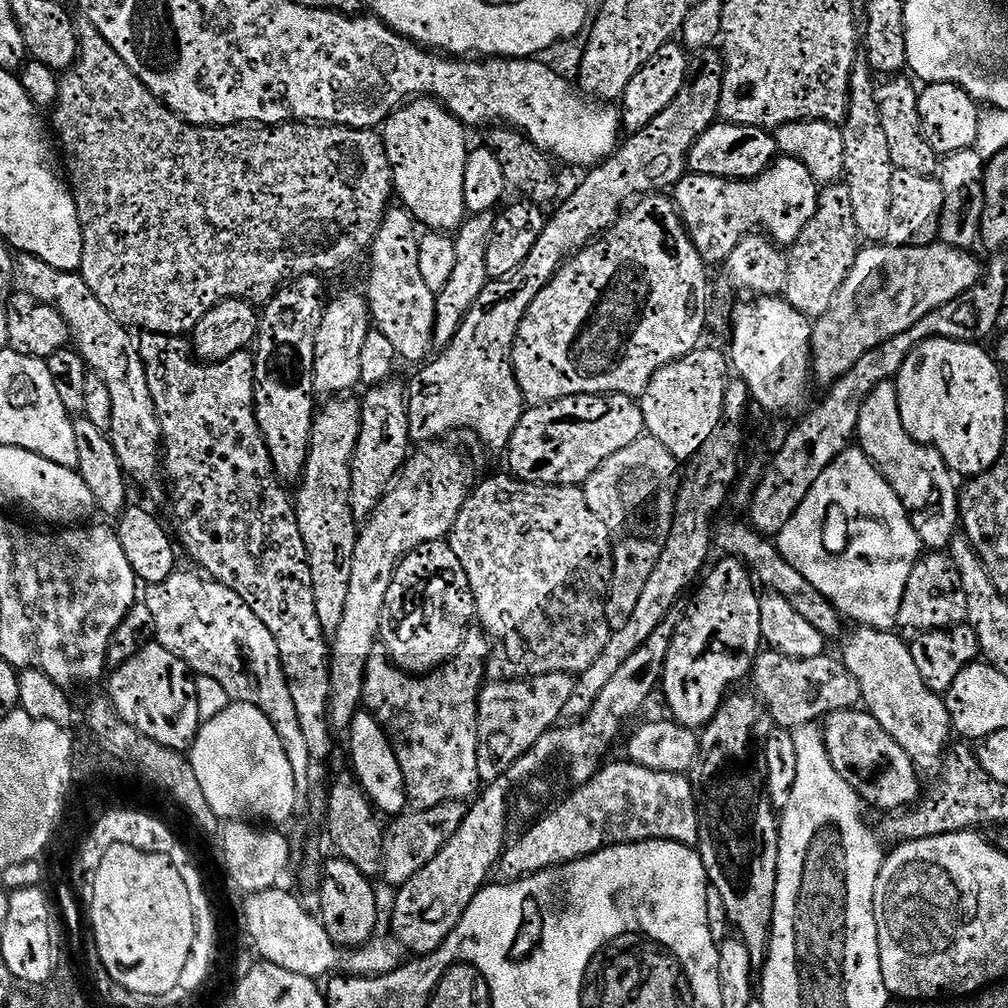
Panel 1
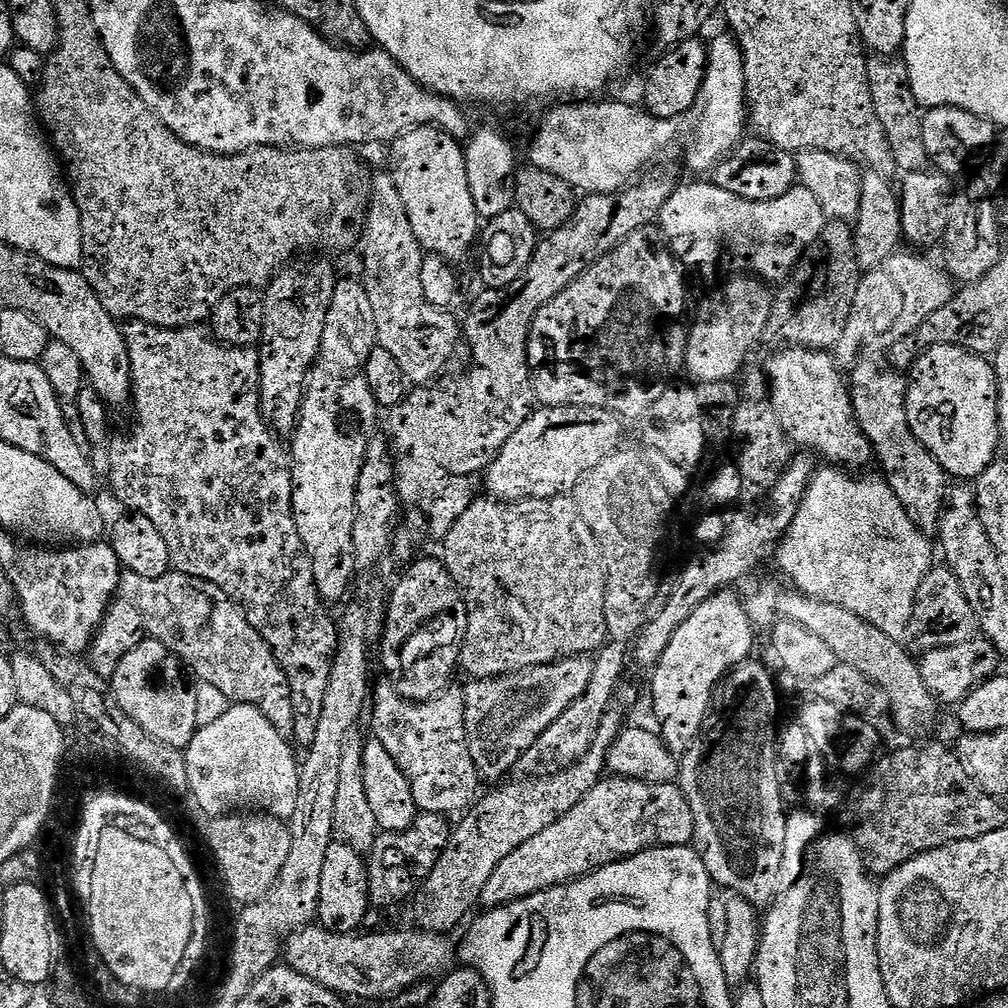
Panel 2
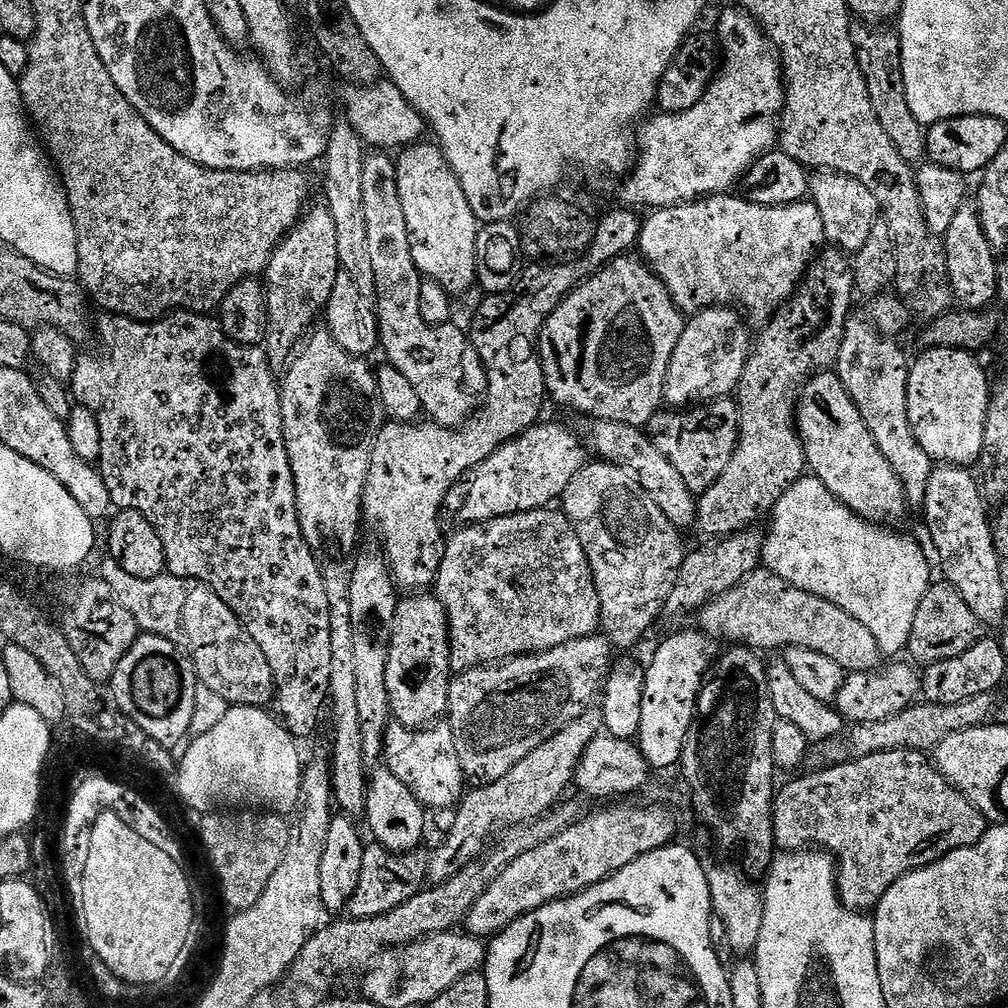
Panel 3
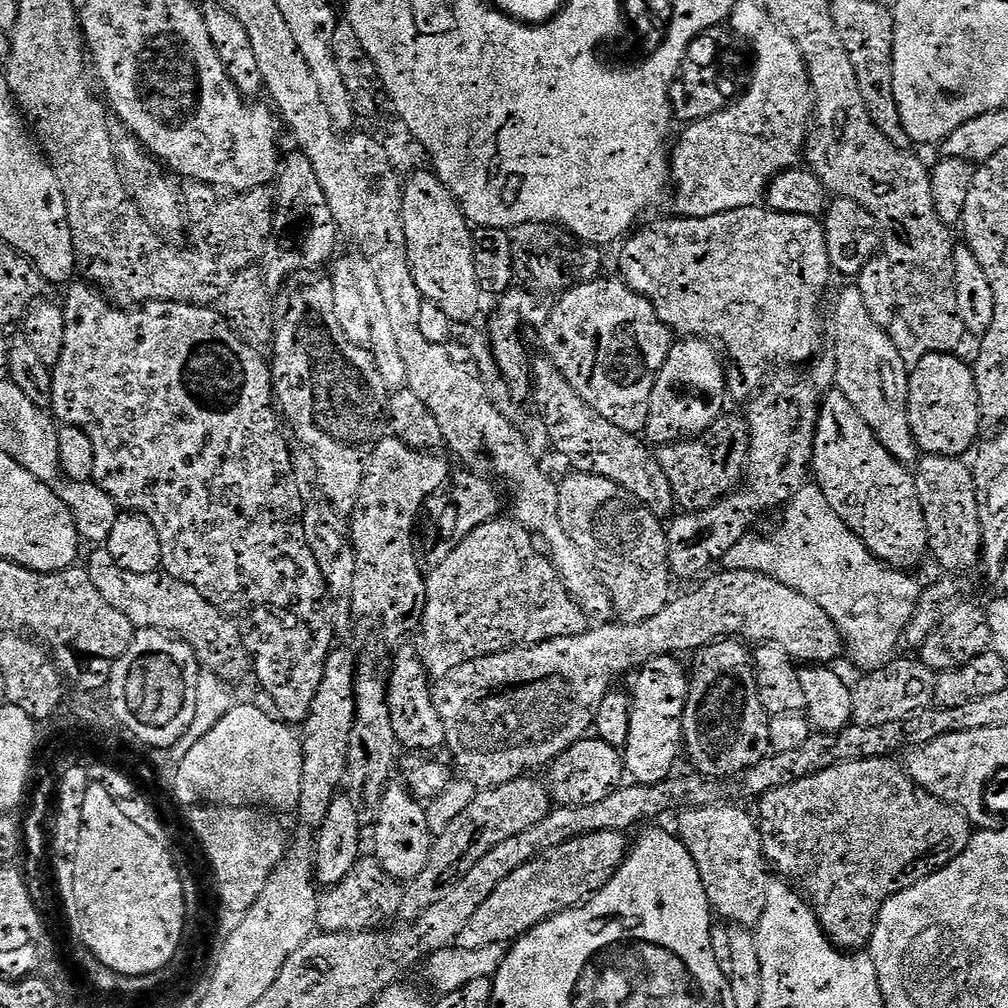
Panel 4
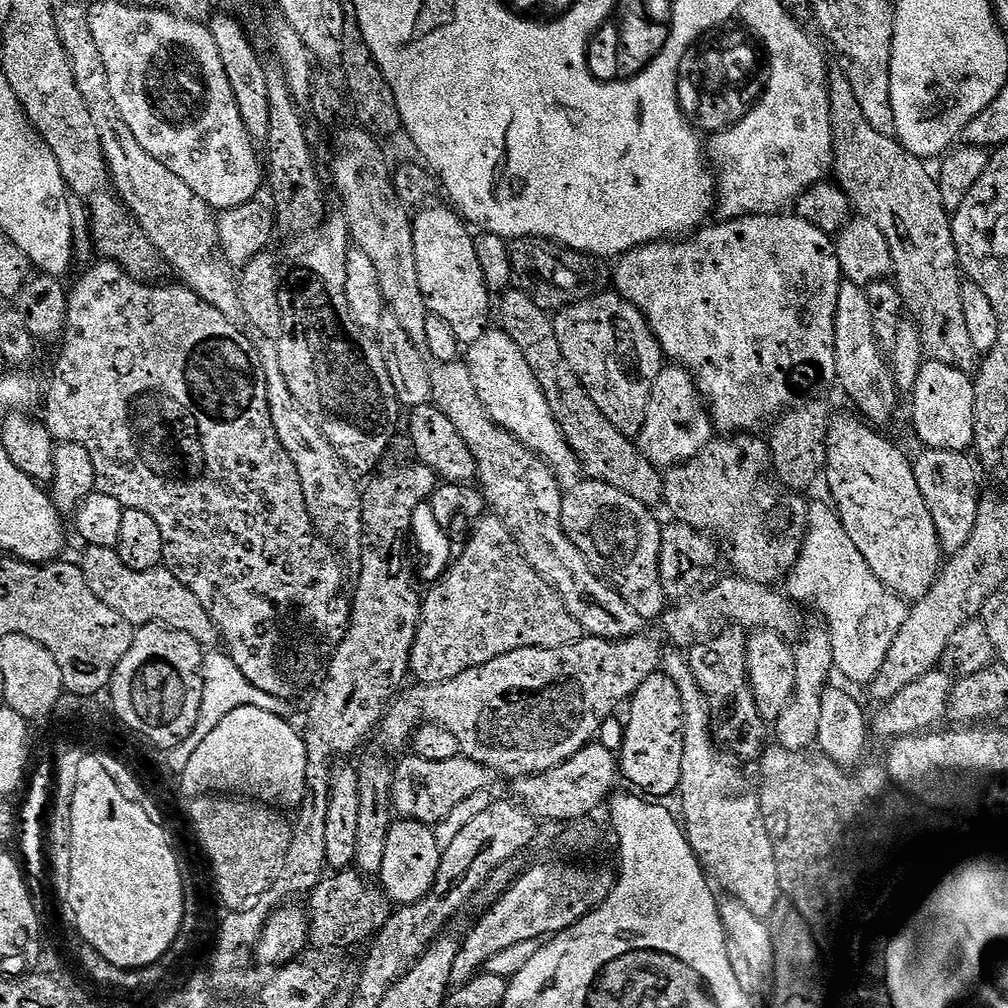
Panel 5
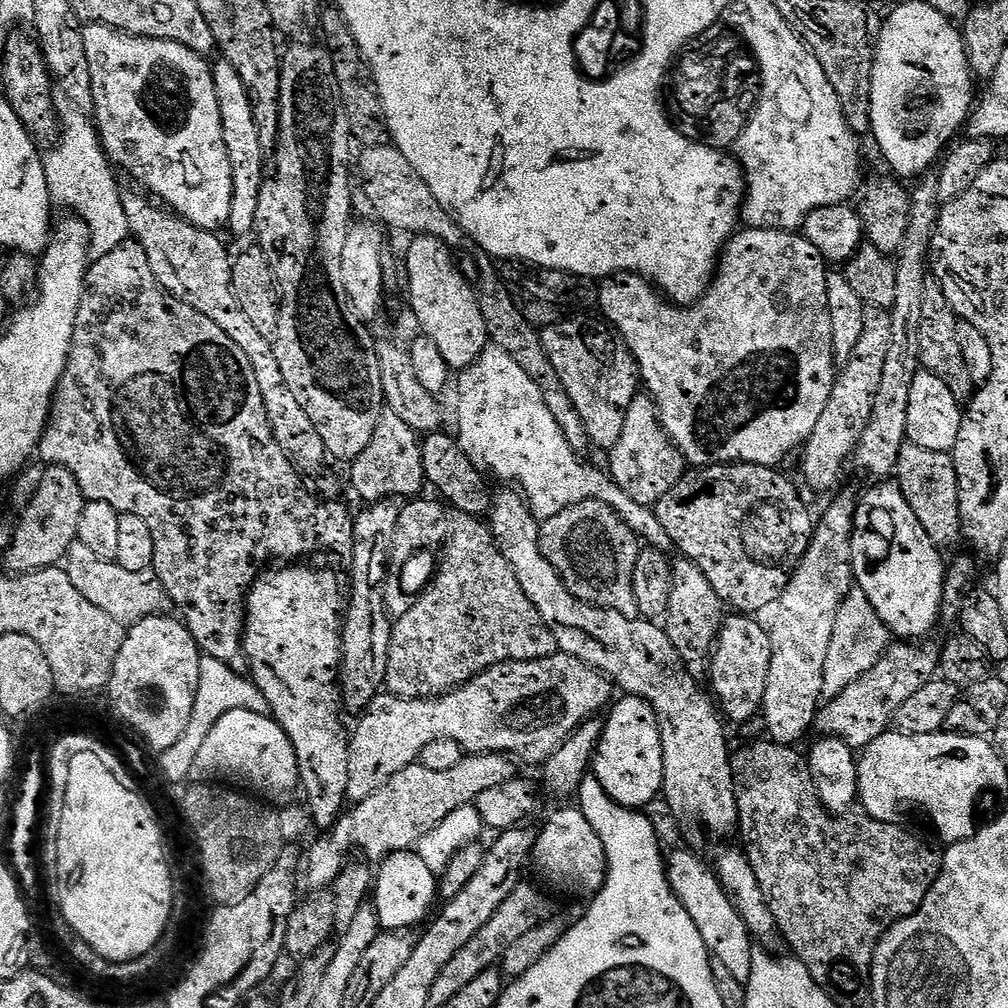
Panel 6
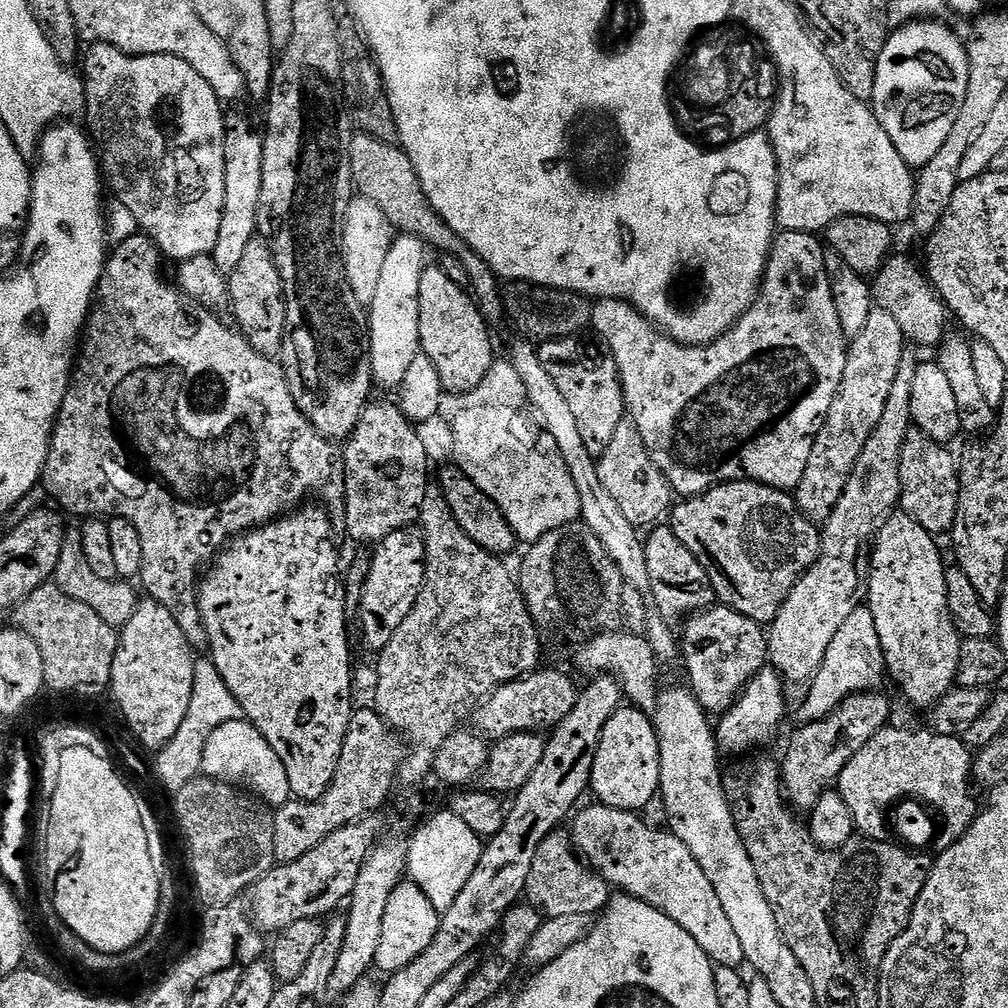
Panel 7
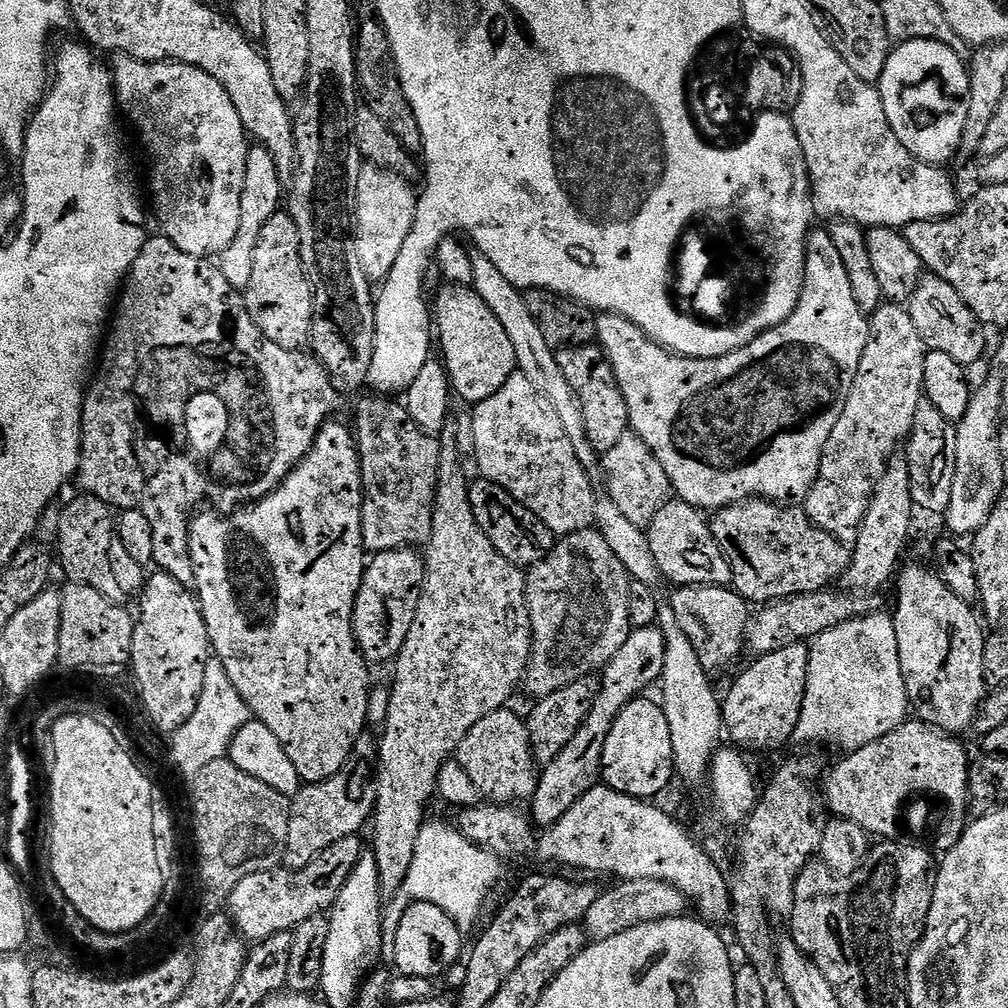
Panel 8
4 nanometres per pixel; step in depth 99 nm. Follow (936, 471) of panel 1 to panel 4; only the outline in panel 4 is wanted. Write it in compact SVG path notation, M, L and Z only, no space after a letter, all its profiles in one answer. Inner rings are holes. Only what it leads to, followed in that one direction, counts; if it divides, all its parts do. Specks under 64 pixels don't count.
M854 286L841 290L836 300L836 388L850 398L850 406L862 414L866 426L870 426L878 442L886 446L890 455L898 463L912 466L922 453L910 430L908 417L910 364L904 361L899 346L888 335L885 329L878 326L878 322L874 322L874 318L870 318L862 299L862 290Z

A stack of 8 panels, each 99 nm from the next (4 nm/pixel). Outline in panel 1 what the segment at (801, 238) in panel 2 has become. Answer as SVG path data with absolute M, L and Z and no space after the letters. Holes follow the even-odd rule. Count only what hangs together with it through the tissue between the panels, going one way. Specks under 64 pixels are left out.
M781 155L771 166L764 169L764 196L748 196L756 188L755 179L741 180L739 178L725 178L723 176L697 176L685 174L674 185L674 203L680 220L688 229L692 240L708 240L712 232L728 232L732 240L736 240L736 232L743 232L745 236L752 230L748 224L758 224L762 230L773 236L777 245L791 246L802 234L802 230L814 218L820 188L809 170L798 160ZM704 232L704 236L700 236Z

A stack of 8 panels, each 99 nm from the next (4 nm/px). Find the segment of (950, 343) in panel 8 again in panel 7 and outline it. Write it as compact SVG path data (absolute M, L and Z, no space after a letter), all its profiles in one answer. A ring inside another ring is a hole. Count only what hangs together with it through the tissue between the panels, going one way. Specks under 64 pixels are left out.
M895 255L891 262L875 279L872 291L873 301L880 309L892 314L902 327L904 336L920 346L937 347L949 331L950 312L945 302L938 298L939 291L932 285L923 269L910 258L904 259Z

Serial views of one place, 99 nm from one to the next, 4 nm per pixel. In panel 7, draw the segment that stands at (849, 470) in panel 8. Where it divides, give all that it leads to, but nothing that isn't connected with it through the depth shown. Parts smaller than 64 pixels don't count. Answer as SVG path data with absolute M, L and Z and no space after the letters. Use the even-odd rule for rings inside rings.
M877 306L873 307L866 326L855 333L848 350L846 374L842 378L840 393L836 395L834 406L825 419L824 429L816 439L800 487L794 492L800 511L813 521L824 522L834 510L863 447L880 423L894 382L902 374L903 368L900 367L904 364L904 344L906 337L897 319Z

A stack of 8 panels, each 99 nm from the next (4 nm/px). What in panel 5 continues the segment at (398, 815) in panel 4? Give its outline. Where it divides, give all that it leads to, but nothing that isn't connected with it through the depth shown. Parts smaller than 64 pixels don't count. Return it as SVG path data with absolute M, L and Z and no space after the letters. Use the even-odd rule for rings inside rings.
M403 818L391 825L385 838L385 854L378 873L378 884L393 905L412 904L427 895L435 881L441 851L437 833L429 825Z

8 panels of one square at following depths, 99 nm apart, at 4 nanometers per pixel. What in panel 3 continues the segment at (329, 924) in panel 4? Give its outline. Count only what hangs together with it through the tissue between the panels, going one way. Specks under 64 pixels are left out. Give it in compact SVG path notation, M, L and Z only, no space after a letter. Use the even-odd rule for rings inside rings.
M375 842L369 843L362 854L362 878L358 878L358 890L354 890L352 903L346 909L347 915L353 920L378 918L390 914L390 910L398 910L402 902L410 902L428 880L429 857L422 853L420 850L407 854L388 852Z

